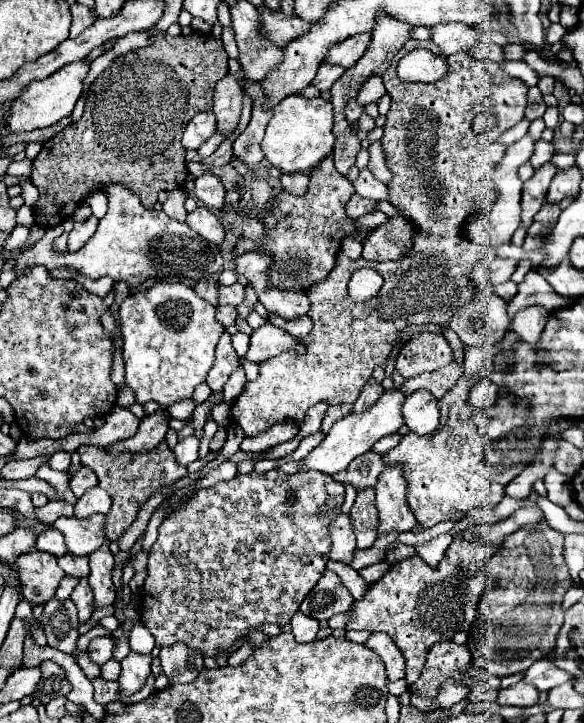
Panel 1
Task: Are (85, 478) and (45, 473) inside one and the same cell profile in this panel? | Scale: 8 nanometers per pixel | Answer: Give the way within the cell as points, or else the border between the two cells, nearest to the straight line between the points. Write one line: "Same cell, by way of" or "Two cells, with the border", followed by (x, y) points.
Two cells, with the border (71, 473), (72, 478), (70, 481), (70, 487), (73, 491), (73, 494), (78, 499)

